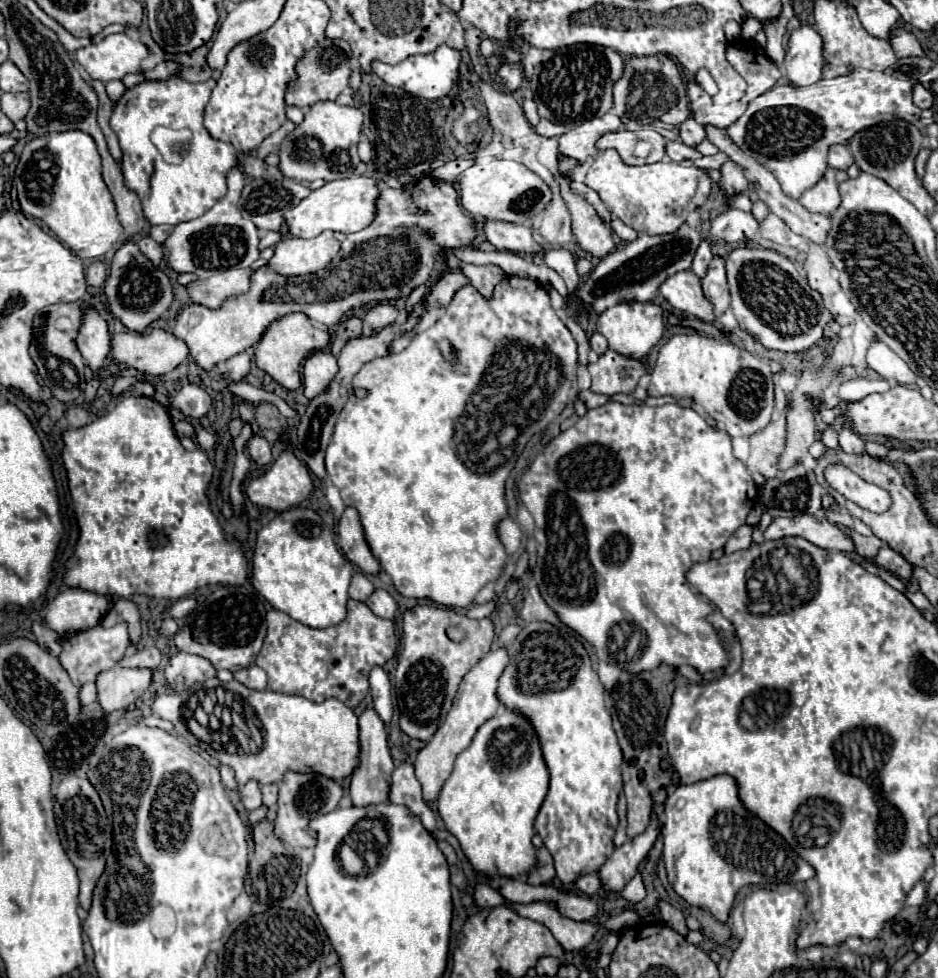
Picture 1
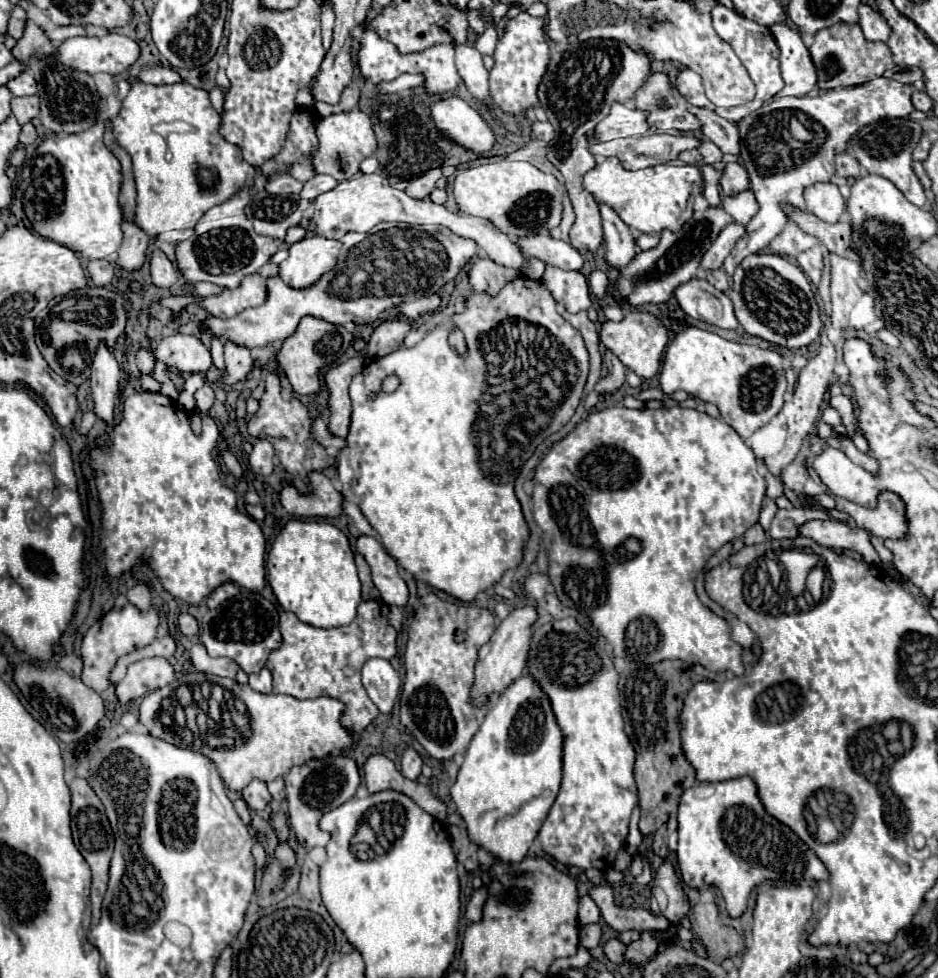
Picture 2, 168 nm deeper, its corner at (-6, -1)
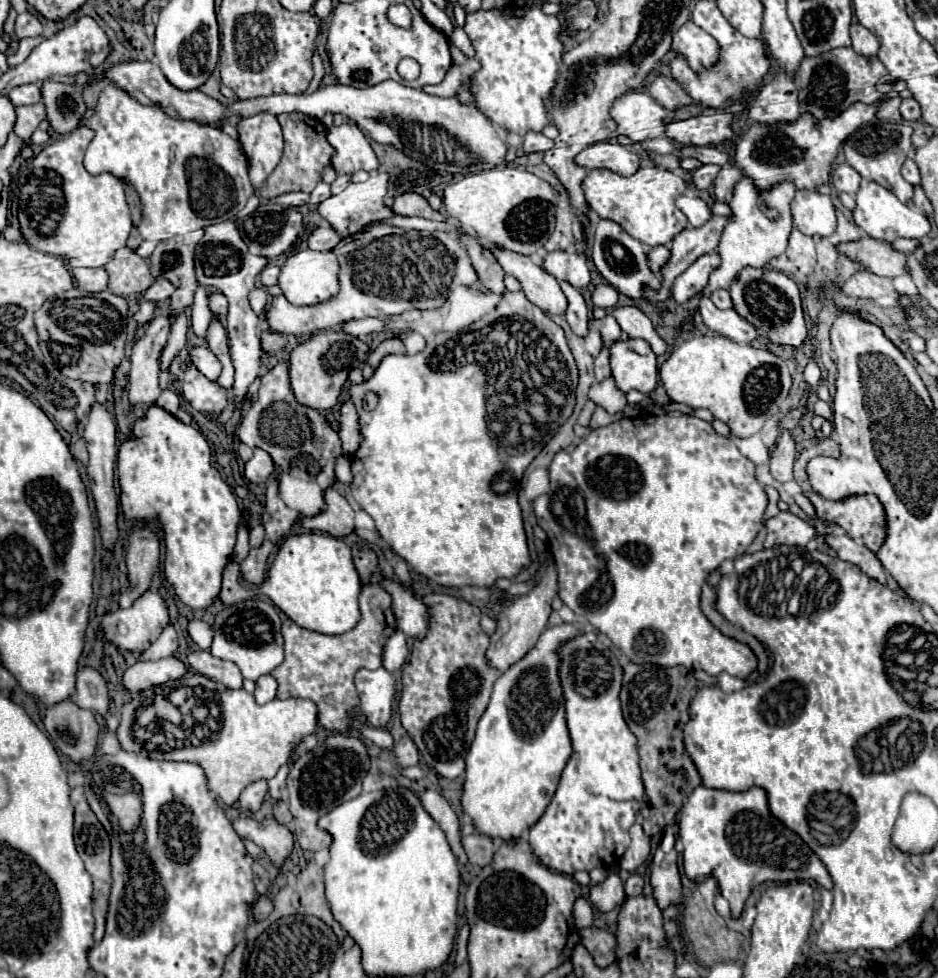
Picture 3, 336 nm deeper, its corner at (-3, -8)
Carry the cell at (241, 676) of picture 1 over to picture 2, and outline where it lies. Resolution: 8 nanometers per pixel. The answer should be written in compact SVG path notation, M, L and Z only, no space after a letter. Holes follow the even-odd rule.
M265 667L259 673L249 675L249 687L257 693L271 693L271 671Z

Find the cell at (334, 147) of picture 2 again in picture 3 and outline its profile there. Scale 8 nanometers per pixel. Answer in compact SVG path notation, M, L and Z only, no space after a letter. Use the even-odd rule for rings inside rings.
M354 122L328 128L326 140L334 148L330 164L336 170L336 174L350 176L358 170L374 172L378 168L378 158L368 138L362 134L362 130Z

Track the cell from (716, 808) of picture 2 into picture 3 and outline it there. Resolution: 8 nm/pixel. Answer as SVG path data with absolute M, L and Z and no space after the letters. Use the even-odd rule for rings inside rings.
M696 788L680 810L678 836L684 844L684 872L692 882L704 882L710 874L718 880L722 896L730 902L732 918L740 918L744 902L760 882L804 882L814 880L832 890L832 878L820 858L768 810L762 788L746 792Z

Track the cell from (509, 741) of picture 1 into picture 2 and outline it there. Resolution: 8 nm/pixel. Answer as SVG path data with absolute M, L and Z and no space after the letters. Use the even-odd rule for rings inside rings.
M531 675L515 679L497 699L497 703L485 715L481 727L473 735L465 753L463 765L457 773L457 781L451 787L453 803L457 805L471 841L491 851L505 863L519 863L527 857L531 841L537 837L541 823L545 821L561 785L561 759L563 759L563 733L555 721L551 701Z

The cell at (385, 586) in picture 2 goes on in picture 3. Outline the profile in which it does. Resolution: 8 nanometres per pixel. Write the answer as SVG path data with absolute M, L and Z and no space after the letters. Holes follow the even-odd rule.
M384 576L380 584L392 596L392 612L396 616L398 628L412 638L424 636L428 628L428 616L424 604L420 604L420 600L416 600L412 592L408 594L398 582L394 582L388 576Z

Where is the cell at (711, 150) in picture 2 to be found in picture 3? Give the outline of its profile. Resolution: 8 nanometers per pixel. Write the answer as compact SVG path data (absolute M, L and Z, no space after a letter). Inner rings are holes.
M704 164L698 170L694 170L692 180L694 180L694 184L698 188L710 188L712 182L716 180L718 172L720 172L720 166L716 166L716 164Z

